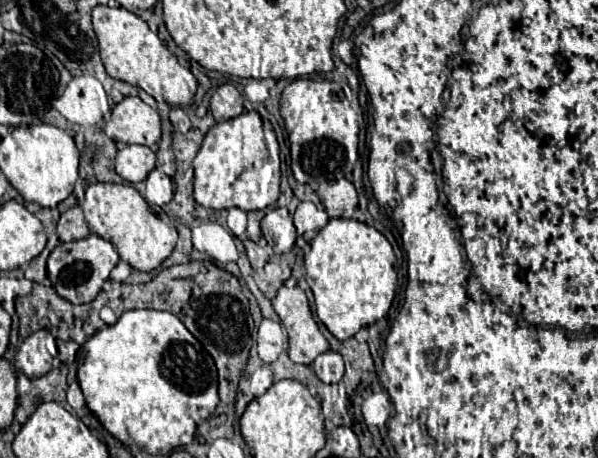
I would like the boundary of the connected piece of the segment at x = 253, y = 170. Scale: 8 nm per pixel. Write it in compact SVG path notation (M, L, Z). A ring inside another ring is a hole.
M257 111L241 113L235 119L213 125L201 143L193 169L193 199L207 209L239 207L255 211L273 205L279 197L279 143L273 129L263 123Z

